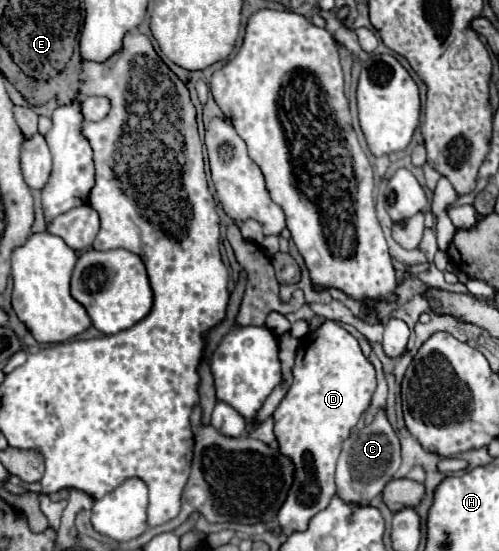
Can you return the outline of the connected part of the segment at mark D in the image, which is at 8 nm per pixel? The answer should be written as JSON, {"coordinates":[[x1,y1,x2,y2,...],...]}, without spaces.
{"coordinates":[[325,321,301,339,293,377,293,385,273,413,279,453,293,463,293,487,277,513,285,535,307,529,309,519,329,505,335,495,335,465,341,445,369,407,377,387,375,369,363,357,357,339,335,321]]}

